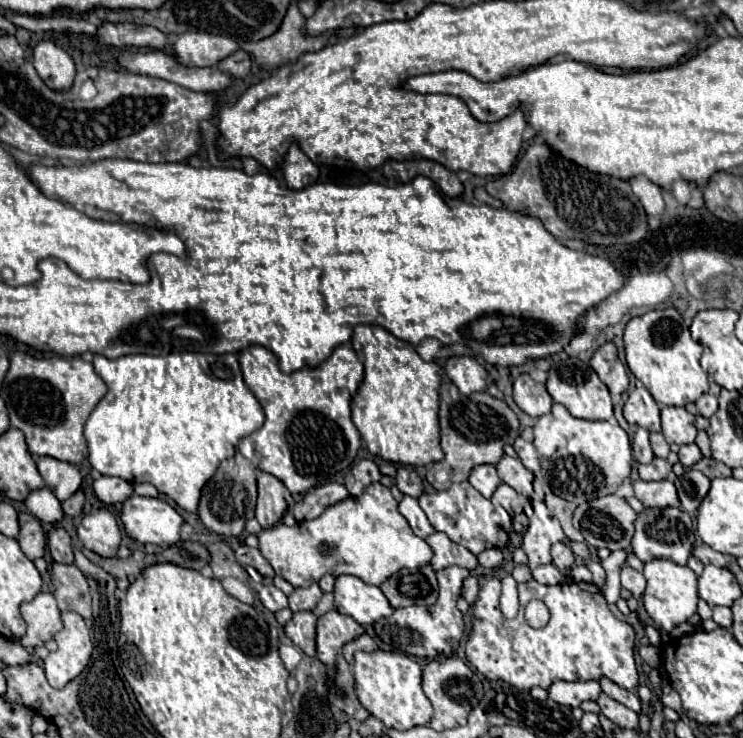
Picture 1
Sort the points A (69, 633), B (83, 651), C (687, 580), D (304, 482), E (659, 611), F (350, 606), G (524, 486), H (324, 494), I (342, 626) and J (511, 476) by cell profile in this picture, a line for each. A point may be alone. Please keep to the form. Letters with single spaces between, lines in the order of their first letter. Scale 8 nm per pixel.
A B
C E
D
F
G J
H
I

